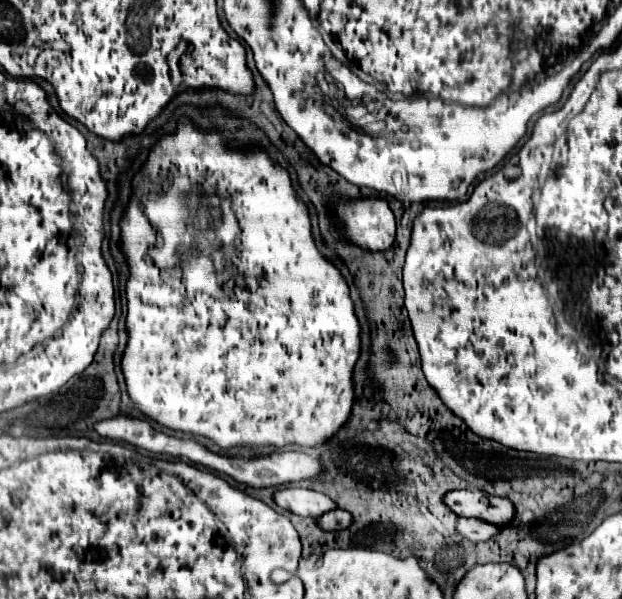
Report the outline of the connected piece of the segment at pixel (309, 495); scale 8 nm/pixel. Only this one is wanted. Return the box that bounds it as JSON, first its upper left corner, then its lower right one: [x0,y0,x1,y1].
[273,487,337,517]

